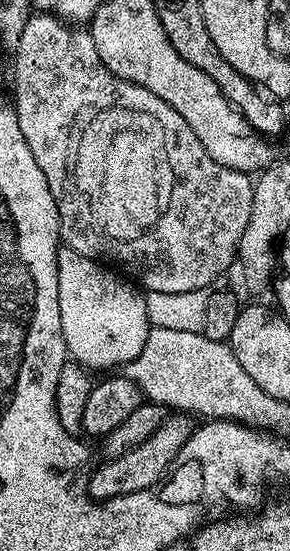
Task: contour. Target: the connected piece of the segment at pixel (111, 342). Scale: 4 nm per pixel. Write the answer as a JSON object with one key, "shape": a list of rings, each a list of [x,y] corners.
{"shape":[[[63,246],[56,251],[55,257],[59,271],[57,294],[61,306],[61,330],[70,359],[88,370],[115,370],[118,369],[115,368],[118,364],[119,367],[127,365],[141,352],[141,346],[145,346],[145,338],[152,330],[146,312],[146,295],[134,283],[124,279],[118,271],[104,266],[100,261],[90,260],[85,254],[77,254],[77,250]]]}

